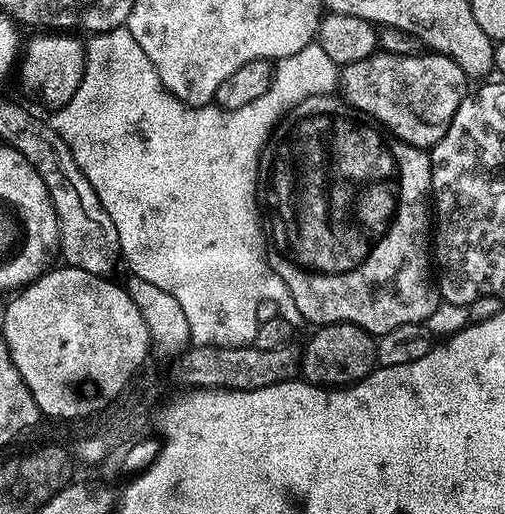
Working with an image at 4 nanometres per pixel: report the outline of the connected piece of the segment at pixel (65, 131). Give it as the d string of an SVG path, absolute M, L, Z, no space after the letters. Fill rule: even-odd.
M123 26L113 28L110 32L99 32L91 35L84 44L86 50L86 69L84 78L72 94L72 98L60 109L53 113L52 123L56 134L64 138L68 150L72 150L72 158L76 158L76 166L88 178L92 190L96 190L96 198L108 210L108 218L112 218L112 226L116 226L116 234L120 238L122 247L122 260L130 263L130 272L146 282L152 282L152 286L160 286L160 290L172 294L176 302L180 302L184 314L188 317L188 326L190 327L190 340L195 345L203 348L244 348L253 345L256 334L258 333L258 322L256 320L256 309L259 303L265 299L271 299L279 306L279 316L283 316L291 326L296 330L307 323L304 314L300 314L300 306L296 306L296 298L288 290L284 278L272 270L270 258L266 254L266 238L264 235L264 220L260 215L260 165L262 157L279 127L278 119L285 112L293 110L297 104L302 104L305 100L310 100L313 96L322 96L325 92L330 92L339 85L340 66L328 58L327 51L323 50L317 42L304 46L304 50L296 50L296 54L286 56L283 60L277 61L274 68L274 77L256 102L248 102L248 106L239 108L219 108L217 106L203 106L194 108L182 100L176 99L166 87L162 85L160 74L156 66L140 50L140 42L132 38L130 29Z

